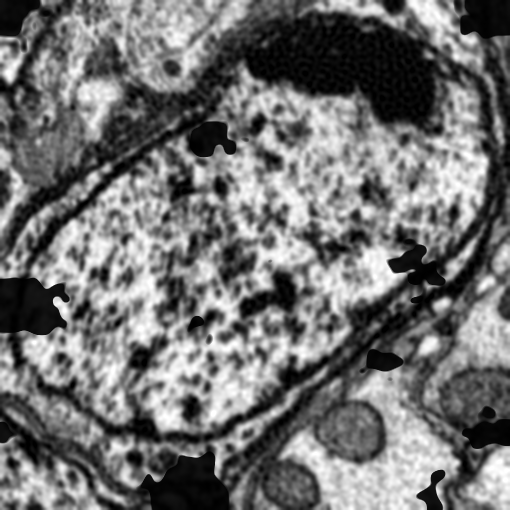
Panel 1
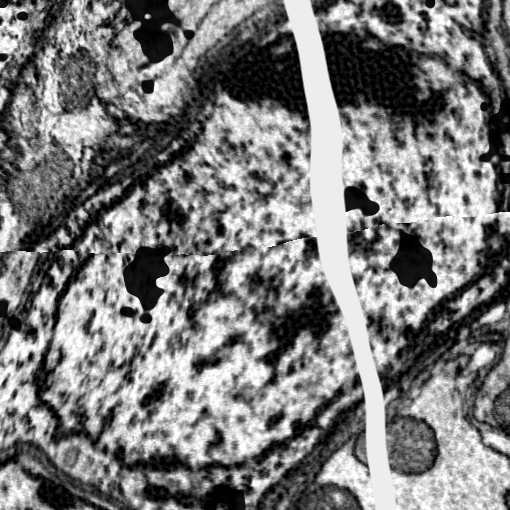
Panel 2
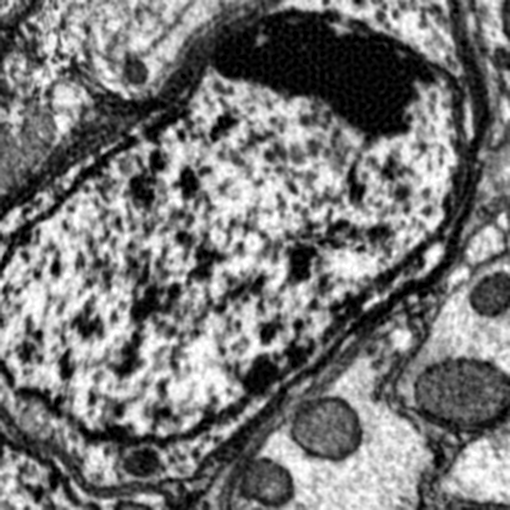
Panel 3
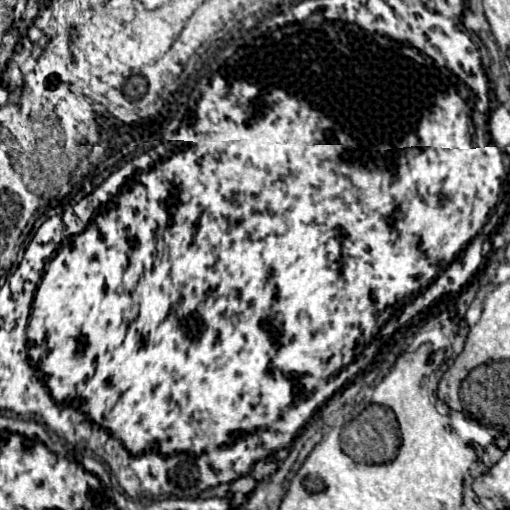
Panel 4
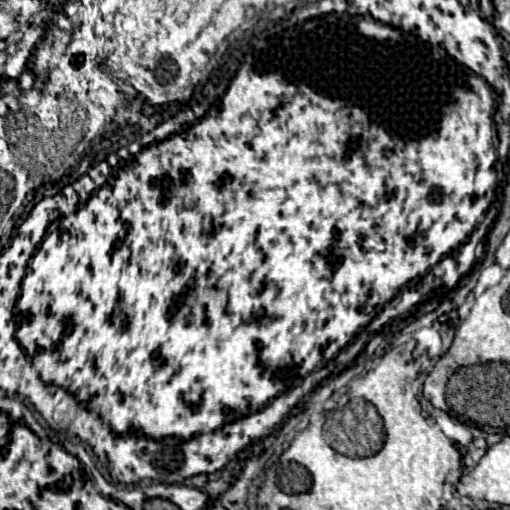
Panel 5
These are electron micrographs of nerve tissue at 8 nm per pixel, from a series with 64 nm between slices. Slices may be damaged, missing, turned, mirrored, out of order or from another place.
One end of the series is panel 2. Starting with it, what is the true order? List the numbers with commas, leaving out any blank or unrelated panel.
2, 1, 3, 5, 4

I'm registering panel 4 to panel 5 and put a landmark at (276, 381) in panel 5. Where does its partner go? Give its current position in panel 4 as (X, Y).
(289, 393)

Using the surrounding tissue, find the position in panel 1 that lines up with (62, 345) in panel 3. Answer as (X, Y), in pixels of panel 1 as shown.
(90, 341)

